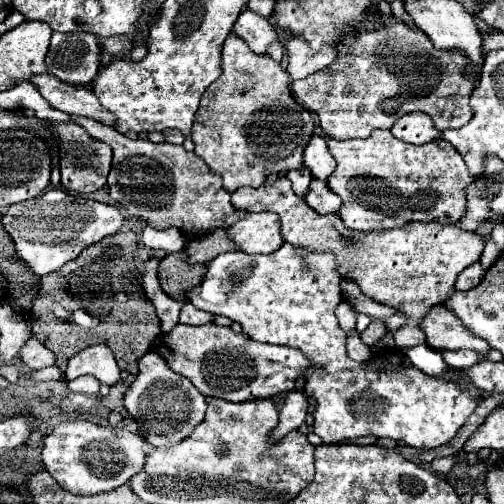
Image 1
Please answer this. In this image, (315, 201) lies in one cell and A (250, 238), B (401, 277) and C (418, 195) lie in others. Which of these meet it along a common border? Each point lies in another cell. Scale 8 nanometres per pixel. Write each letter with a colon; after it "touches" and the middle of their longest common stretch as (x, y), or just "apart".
A: apart
B: touches (316, 211)
C: touches (336, 194)

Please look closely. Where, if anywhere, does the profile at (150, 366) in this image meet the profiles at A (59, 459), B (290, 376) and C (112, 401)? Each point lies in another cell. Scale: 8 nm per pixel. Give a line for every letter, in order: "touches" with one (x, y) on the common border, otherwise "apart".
A: touches (141, 435)
B: touches (181, 375)
C: touches (124, 405)

